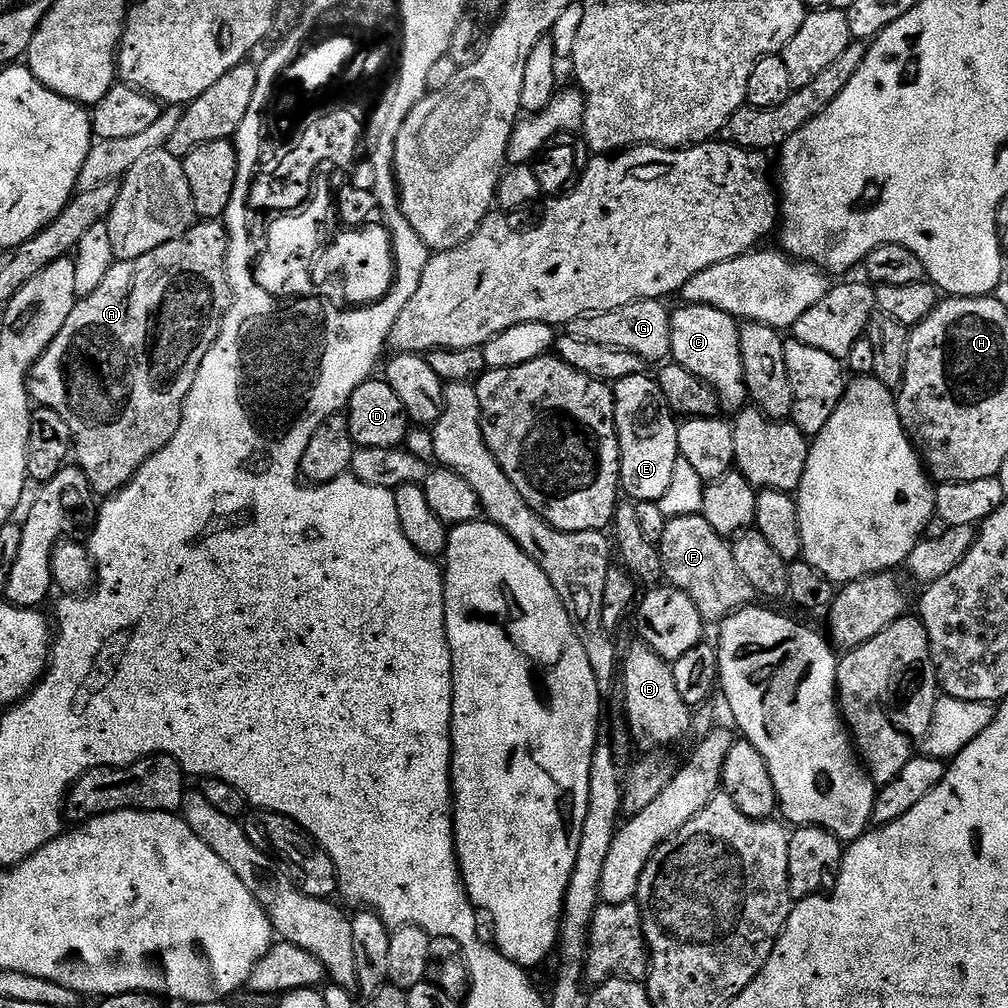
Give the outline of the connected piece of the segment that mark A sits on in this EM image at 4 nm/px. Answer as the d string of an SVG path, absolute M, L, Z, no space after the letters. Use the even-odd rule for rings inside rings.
M197 222L189 232L182 234L182 238L174 238L174 242L158 246L158 250L150 250L150 254L142 254L142 258L117 260L112 265L110 274L102 278L94 294L77 299L74 310L70 310L70 318L66 318L66 326L58 330L54 342L50 342L38 362L32 365L28 374L28 395L39 407L53 408L58 418L62 418L62 422L70 426L75 463L86 474L97 497L107 498L122 491L136 477L141 466L154 454L158 454L158 450L165 448L174 434L178 434L184 403L194 386L194 378L198 378L202 358L206 358L210 346L218 338L220 323L228 312L231 299L232 288L228 284L228 230L220 222Z

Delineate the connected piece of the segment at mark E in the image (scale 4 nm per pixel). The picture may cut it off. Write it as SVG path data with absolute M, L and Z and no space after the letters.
M651 375L617 380L616 429L620 443L620 486L629 501L659 502L670 487L674 466L680 461L678 420L666 402L659 383Z

